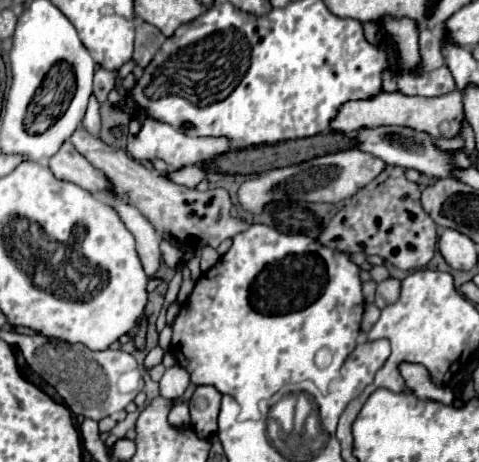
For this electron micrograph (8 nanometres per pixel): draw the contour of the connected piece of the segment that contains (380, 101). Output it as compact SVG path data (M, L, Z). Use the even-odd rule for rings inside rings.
M381 92L371 100L353 100L341 106L337 118L331 122L331 128L343 134L357 132L373 126L407 126L417 132L427 132L433 138L453 138L459 134L463 120L463 104L459 92L449 92L439 98L423 98L423 96L403 96L399 92L387 94Z

